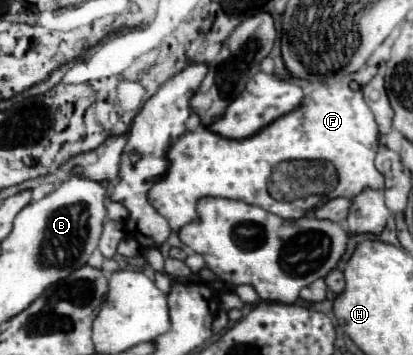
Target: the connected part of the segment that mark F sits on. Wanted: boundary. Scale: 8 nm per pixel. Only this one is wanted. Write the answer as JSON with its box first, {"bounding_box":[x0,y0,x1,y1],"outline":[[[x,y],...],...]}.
{"bounding_box":[148,67,384,233],"outline":[[[362,67],[356,73],[312,85],[306,89],[306,97],[298,109],[282,115],[250,139],[224,139],[204,125],[184,133],[168,149],[170,165],[164,177],[152,185],[148,193],[150,205],[178,233],[184,225],[198,219],[196,203],[202,197],[244,201],[282,219],[300,219],[324,201],[336,197],[352,199],[366,187],[382,189],[384,177],[374,167],[380,135],[378,125],[362,93],[348,87],[350,81],[366,85],[374,75],[376,67]]]}

